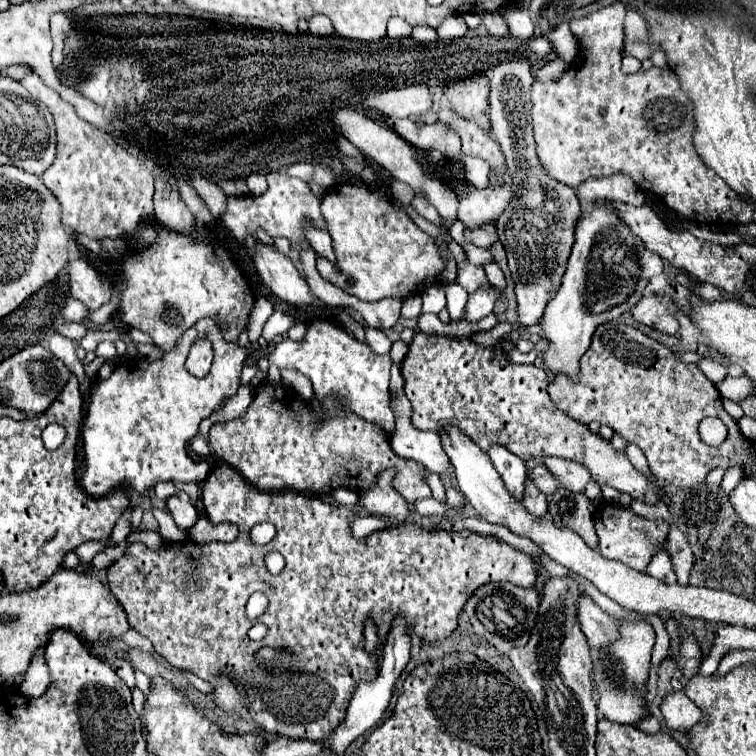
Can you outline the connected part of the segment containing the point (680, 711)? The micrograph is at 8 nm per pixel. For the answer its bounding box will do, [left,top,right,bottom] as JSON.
[660,692,704,734]

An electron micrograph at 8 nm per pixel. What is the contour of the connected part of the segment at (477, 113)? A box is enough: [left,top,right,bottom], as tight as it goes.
[444,74,488,132]

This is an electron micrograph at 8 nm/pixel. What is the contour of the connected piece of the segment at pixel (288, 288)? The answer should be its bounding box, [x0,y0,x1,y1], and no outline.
[254,242,316,308]

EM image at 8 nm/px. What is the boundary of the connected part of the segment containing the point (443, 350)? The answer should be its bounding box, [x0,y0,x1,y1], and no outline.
[402,332,660,504]

